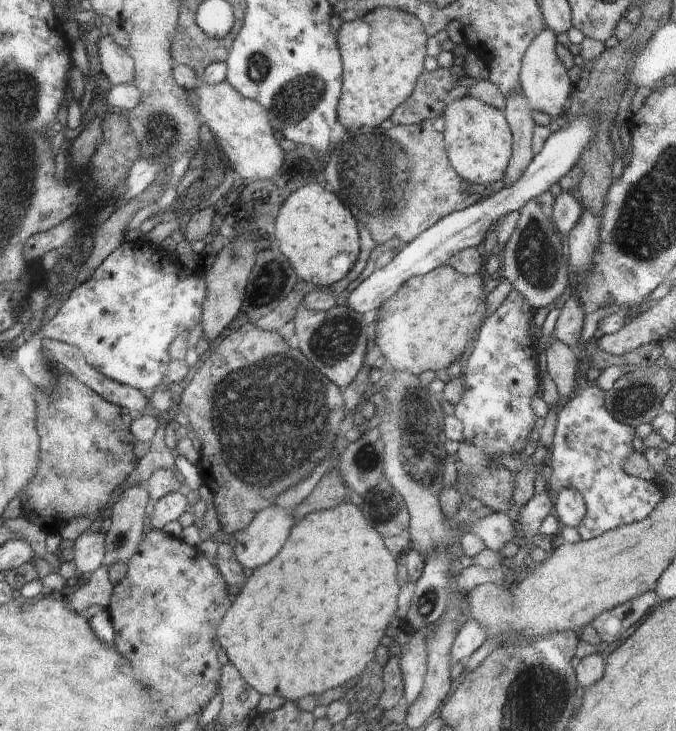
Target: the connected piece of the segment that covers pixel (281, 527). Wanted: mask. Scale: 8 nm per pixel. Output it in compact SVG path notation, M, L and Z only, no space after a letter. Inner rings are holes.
M278 505L263 508L233 542L232 552L234 552L236 560L242 564L243 568L250 568L250 570L262 566L262 564L268 564L282 550L288 540L290 530L296 523L293 512L289 513Z

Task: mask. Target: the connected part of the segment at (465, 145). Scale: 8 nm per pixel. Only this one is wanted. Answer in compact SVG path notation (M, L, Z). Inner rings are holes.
M472 96L450 99L443 112L446 152L449 163L461 175L463 180L472 184L484 182L500 182L510 154L512 152L512 136L506 124L506 118L500 110L488 105L485 101Z

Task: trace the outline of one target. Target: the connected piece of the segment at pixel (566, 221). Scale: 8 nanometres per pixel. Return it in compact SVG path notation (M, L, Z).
M574 191L560 192L554 198L551 221L562 235L568 235L578 224L583 206Z

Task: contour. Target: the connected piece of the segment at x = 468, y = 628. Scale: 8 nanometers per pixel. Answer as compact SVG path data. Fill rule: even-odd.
M472 617L465 620L464 624L457 629L454 644L450 650L450 660L453 665L465 663L487 638L486 628L482 624L478 624Z

